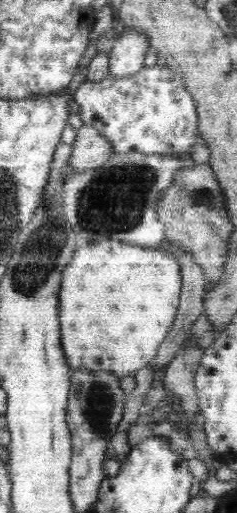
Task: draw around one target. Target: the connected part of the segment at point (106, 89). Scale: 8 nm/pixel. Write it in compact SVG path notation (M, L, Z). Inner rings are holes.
M167 65L164 66L151 66L143 67L137 74L131 74L131 76L121 76L121 78L115 78L114 76L109 76L100 80L99 82L83 81L80 86L75 91L75 102L79 104L80 111L79 116L83 121L83 125L92 126L95 130L98 130L110 143L112 146L113 153L119 154L129 154L131 150L142 151L143 154L167 154L167 155L189 155L189 150L193 144L200 142L200 136L197 130L198 118L197 111L195 111L195 101L191 97L190 91L186 89L185 83L179 74L171 70Z

